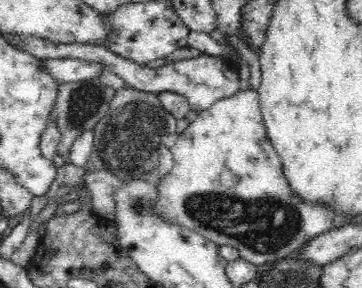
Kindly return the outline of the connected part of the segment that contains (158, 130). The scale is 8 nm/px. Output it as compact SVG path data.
M118 89L114 93L108 114L93 128L95 139L94 152L86 171L109 171L120 184L151 175L159 166L159 149L161 137L175 133L177 118L169 113L159 101L156 93L139 91L137 89Z

